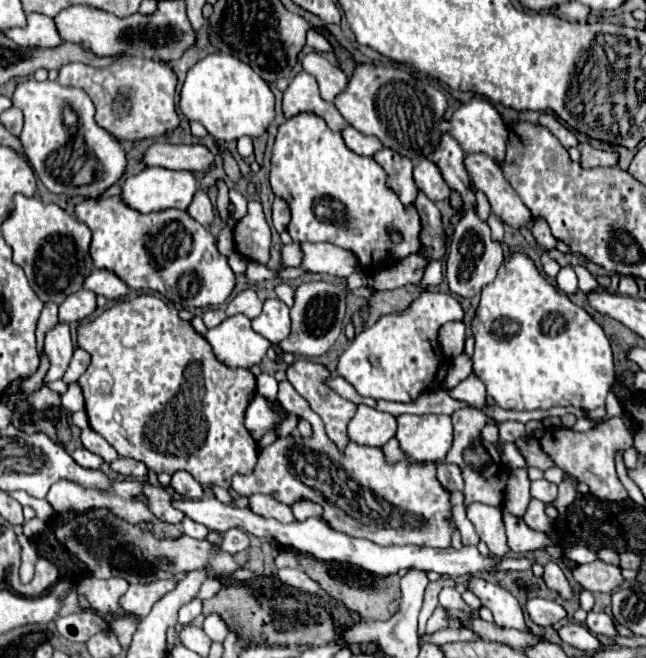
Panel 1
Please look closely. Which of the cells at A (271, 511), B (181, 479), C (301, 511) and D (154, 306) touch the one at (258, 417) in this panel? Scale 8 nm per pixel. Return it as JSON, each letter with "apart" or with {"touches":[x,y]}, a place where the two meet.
{"A":"apart","B":"apart","C":"apart","D":{"touches":[245,424]}}

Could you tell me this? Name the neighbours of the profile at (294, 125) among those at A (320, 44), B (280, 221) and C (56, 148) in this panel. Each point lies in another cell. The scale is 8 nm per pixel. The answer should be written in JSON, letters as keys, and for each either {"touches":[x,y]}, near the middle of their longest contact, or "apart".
{"A":"apart","B":{"touches":[289,209]},"C":"apart"}

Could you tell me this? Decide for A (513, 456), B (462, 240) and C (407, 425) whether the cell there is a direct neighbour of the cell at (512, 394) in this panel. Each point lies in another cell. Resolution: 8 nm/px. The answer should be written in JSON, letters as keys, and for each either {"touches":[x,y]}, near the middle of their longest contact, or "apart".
{"A":"apart","B":{"touches":[494,279]},"C":"apart"}

